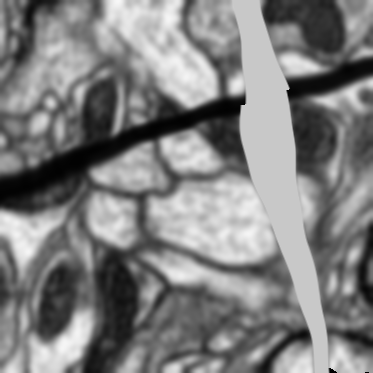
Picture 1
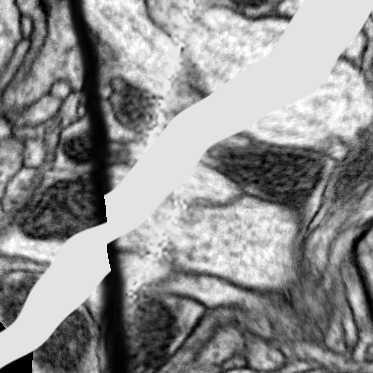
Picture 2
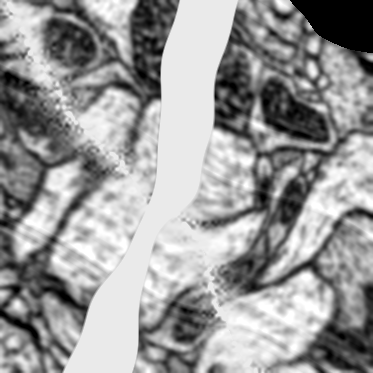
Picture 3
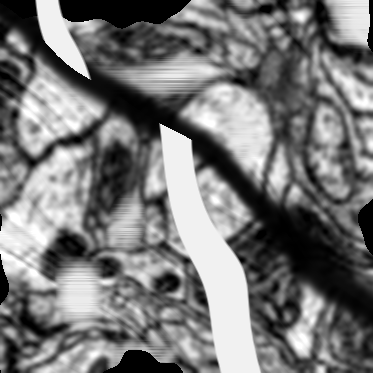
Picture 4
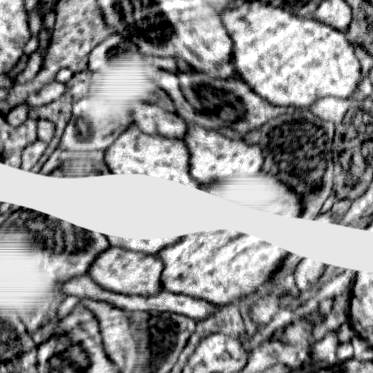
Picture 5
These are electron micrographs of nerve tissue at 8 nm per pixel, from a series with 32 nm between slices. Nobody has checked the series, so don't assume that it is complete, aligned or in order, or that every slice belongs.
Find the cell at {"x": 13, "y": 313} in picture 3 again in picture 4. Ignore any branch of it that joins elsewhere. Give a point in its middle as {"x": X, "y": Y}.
{"x": 275, "y": 15}

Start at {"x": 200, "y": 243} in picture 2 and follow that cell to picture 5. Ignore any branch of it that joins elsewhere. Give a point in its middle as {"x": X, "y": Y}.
{"x": 224, "y": 255}

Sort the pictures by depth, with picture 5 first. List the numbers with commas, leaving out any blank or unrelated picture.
5, 4, 2, 1, 3

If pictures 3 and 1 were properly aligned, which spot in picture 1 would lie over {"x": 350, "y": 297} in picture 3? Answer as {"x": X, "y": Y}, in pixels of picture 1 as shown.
{"x": 280, "y": 38}

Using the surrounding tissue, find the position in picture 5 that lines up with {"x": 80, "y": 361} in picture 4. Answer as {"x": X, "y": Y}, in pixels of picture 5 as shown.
{"x": 6, "y": 32}

